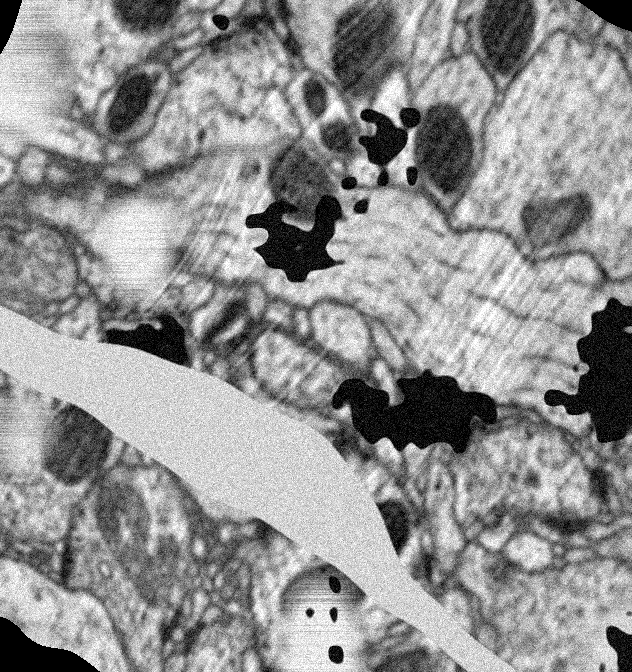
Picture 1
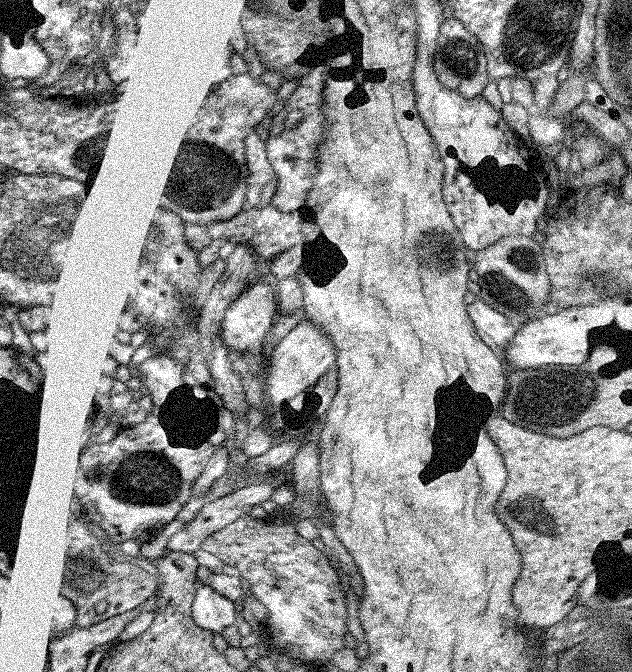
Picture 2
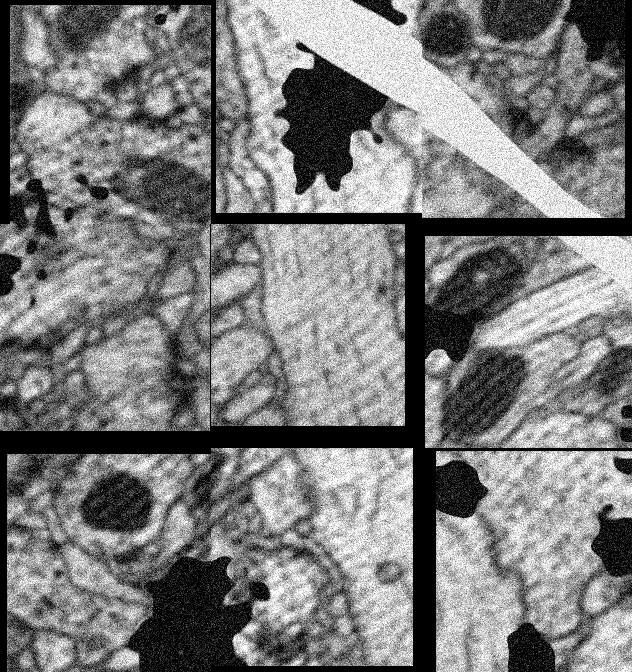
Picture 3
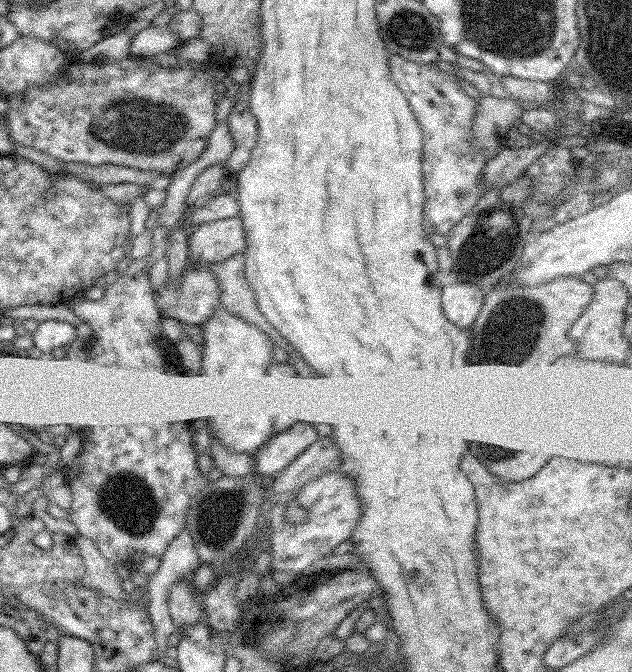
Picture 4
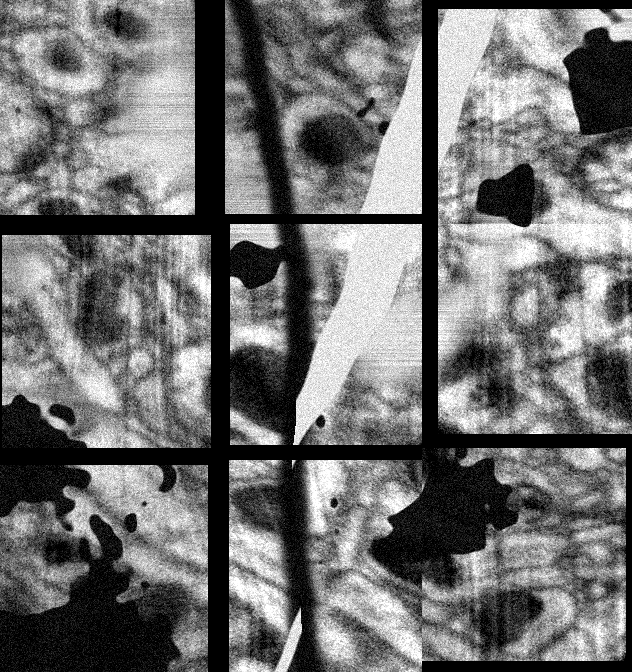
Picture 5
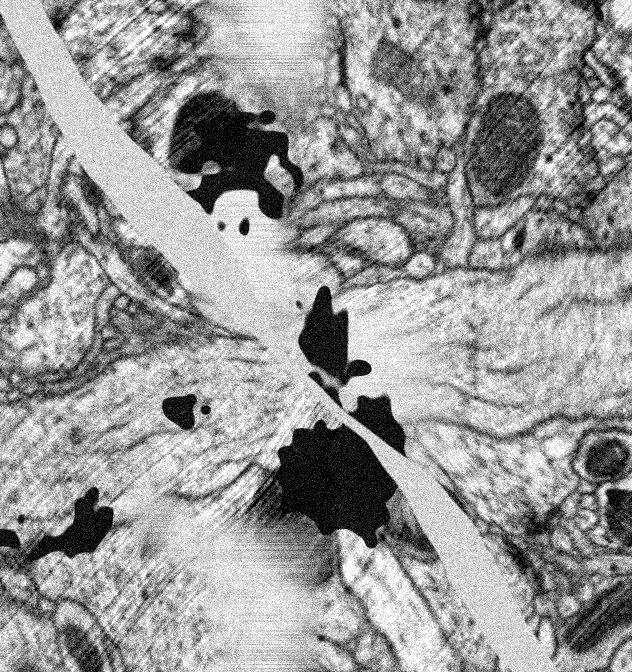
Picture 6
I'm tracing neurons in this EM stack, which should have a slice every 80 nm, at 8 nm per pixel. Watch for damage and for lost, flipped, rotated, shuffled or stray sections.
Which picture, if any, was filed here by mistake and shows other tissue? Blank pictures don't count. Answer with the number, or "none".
5

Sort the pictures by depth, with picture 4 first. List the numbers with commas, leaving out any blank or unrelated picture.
4, 3, 6, 2, 1

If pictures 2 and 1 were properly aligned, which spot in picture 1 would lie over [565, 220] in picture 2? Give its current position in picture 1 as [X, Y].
[299, 28]

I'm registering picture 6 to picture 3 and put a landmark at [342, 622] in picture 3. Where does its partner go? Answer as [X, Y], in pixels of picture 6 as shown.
[21, 396]

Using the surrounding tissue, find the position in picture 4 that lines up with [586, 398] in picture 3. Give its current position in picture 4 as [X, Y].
[618, 348]

